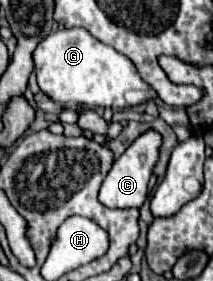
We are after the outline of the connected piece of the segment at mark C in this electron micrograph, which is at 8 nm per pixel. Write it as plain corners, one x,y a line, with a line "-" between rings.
148,129
144,133
140,133
132,145
114,161
112,169
108,171
102,187
100,187
100,195
98,199
106,205
106,207
142,207
142,203
148,197
148,181
152,177
152,169
158,163
160,157
160,145
162,145
162,135
156,129

